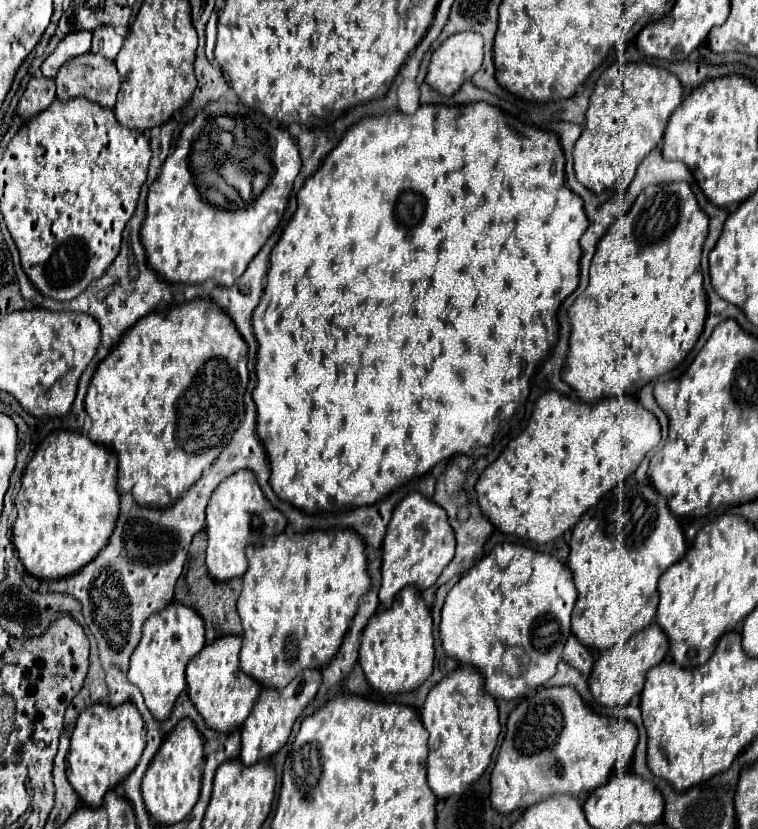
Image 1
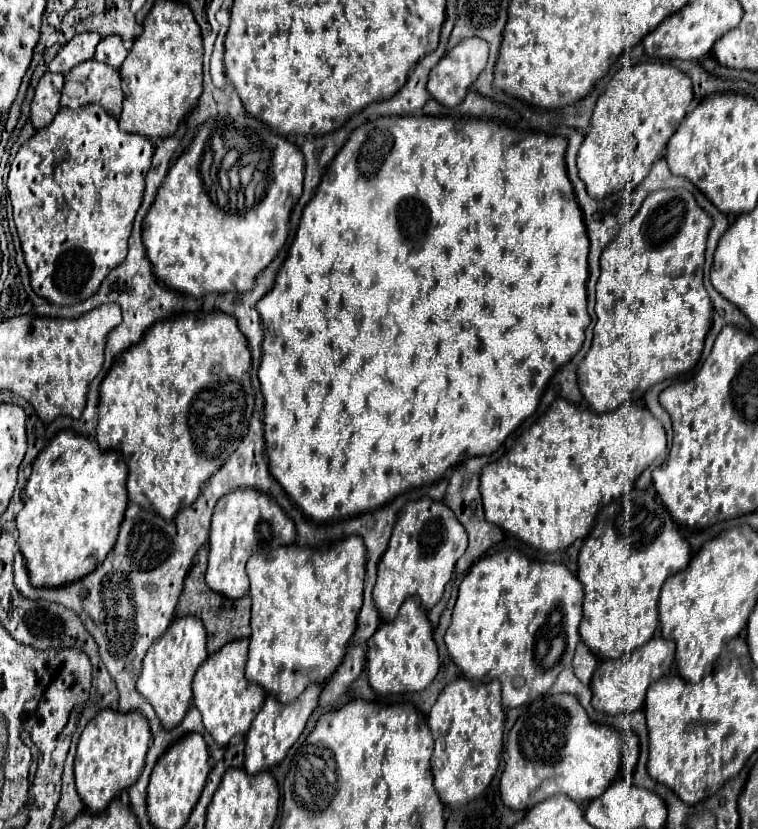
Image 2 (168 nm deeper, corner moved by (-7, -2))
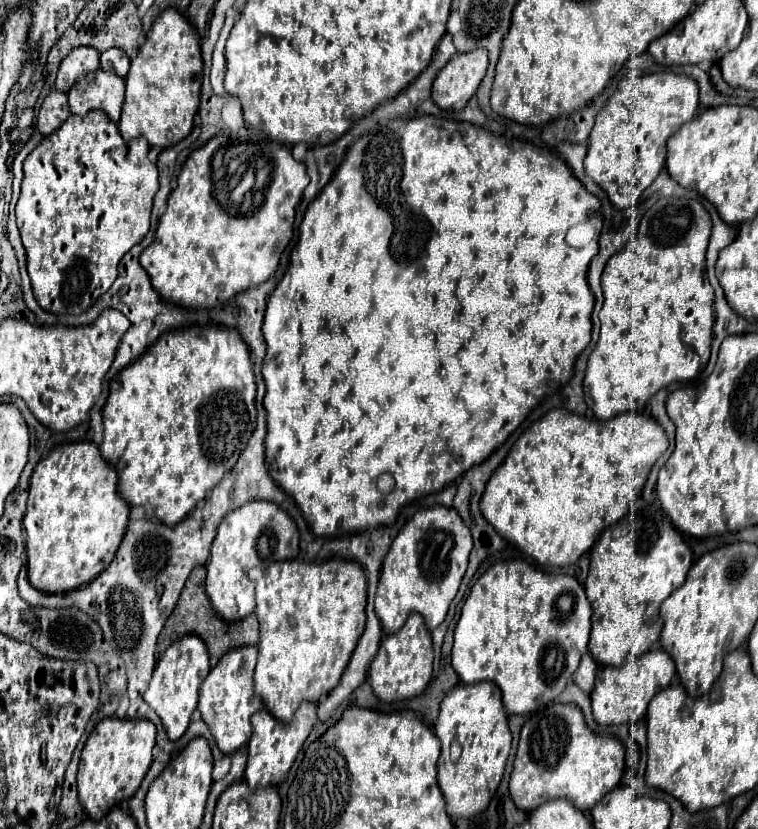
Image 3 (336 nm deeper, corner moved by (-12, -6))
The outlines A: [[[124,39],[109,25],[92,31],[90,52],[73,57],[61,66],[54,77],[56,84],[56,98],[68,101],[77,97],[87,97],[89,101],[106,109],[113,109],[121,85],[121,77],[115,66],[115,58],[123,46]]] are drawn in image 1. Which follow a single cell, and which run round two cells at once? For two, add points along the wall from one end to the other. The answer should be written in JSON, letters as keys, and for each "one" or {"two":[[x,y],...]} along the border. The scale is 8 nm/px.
{"A":{"two":[[89,52],[101,54],[106,59],[113,61]]}}

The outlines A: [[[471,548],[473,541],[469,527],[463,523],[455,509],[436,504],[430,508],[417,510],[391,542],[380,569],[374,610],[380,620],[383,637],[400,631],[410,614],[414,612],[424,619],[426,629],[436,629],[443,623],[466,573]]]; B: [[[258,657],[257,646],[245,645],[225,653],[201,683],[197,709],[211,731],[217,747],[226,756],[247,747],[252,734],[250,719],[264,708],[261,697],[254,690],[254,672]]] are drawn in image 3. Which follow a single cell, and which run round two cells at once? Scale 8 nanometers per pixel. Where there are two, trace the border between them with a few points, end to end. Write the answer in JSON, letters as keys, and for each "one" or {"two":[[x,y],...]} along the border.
{"A":"one","B":"one"}

